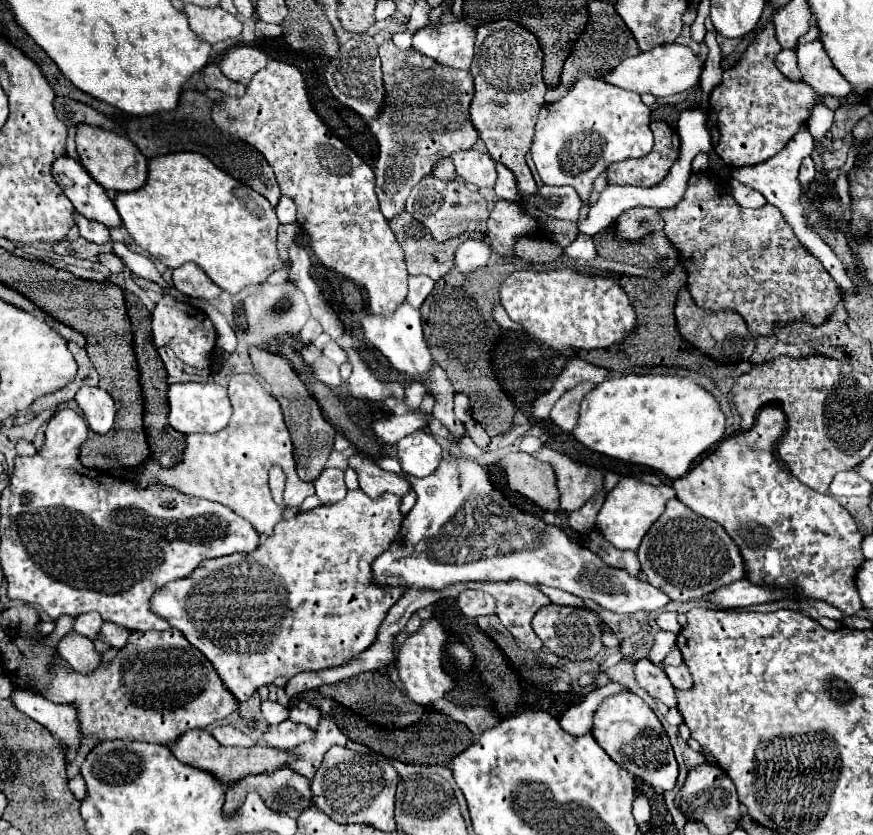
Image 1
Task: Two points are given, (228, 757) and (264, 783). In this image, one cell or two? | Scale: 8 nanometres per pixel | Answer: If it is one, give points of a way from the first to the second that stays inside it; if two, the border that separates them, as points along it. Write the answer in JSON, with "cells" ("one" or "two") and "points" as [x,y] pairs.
{"cells":"two","points":[[226,788],[236,785],[237,781],[245,779],[246,776],[263,774],[266,772],[275,772],[276,770],[281,770],[282,768],[289,767]]}

